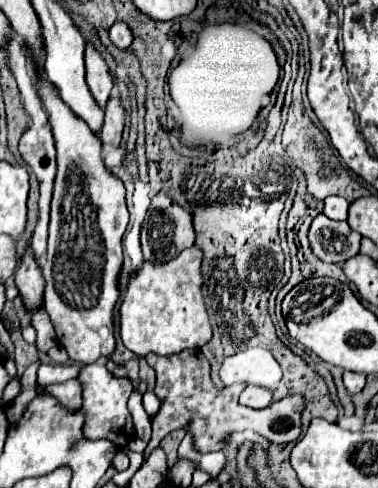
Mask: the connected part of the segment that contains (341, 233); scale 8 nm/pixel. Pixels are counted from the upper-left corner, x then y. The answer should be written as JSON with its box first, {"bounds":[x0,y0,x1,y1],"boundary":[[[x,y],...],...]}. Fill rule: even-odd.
{"bounds":[309,214,361,264],"boundary":[[[325,214],[315,216],[309,228],[311,250],[323,262],[343,264],[347,258],[353,258],[359,254],[359,240],[361,236],[347,222],[329,220]]]}

